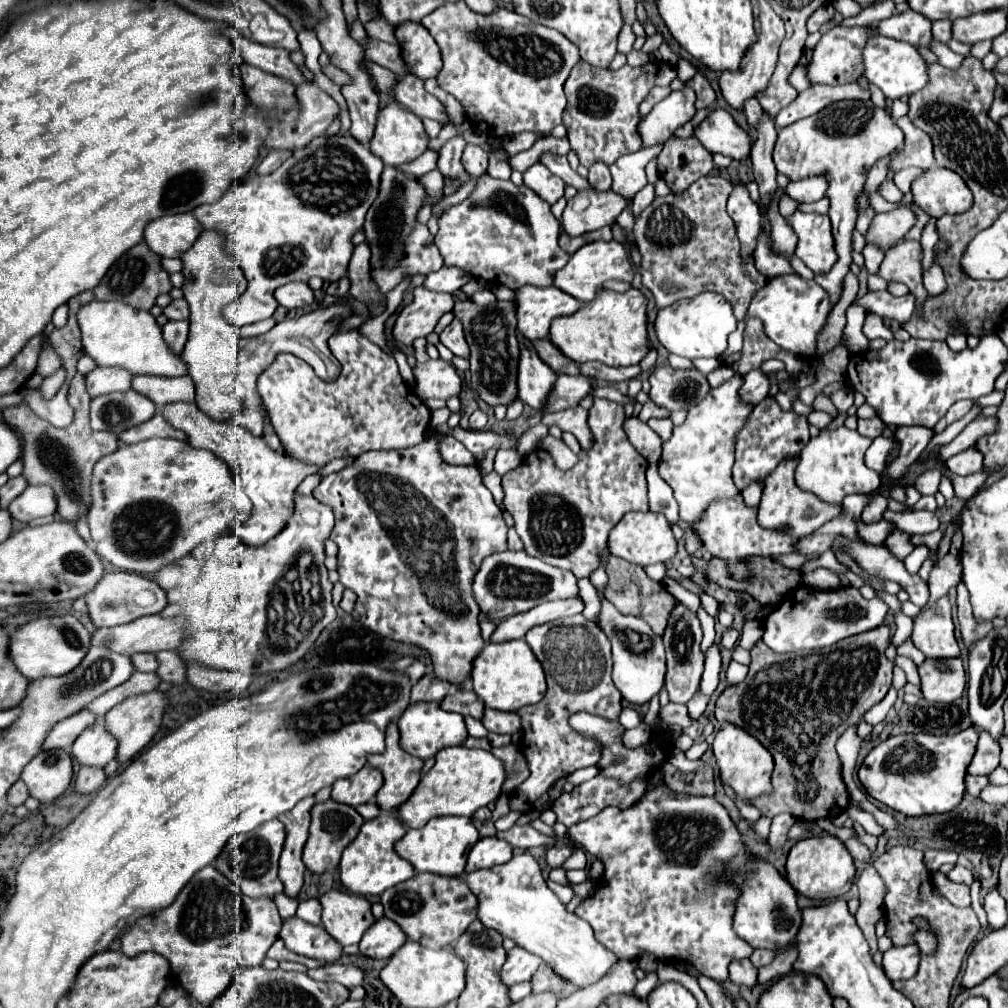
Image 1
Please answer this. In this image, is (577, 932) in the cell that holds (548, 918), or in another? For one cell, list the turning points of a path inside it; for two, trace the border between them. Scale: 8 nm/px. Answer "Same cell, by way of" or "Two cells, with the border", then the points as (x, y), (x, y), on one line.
Same cell, by way of (563, 926)

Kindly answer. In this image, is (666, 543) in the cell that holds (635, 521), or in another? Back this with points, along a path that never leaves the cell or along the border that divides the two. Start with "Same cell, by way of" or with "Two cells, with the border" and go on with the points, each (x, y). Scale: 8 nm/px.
Same cell, by way of (645, 533)

